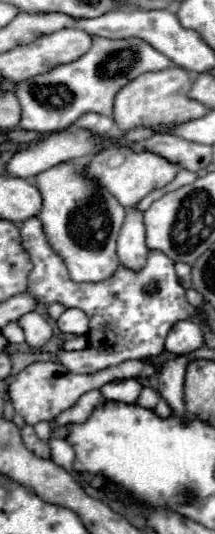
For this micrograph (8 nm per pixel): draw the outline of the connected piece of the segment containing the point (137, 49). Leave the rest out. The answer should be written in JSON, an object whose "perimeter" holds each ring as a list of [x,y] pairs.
{"perimeter":[[[92,36],[92,46],[78,60],[54,66],[50,72],[32,76],[16,84],[16,98],[22,108],[20,126],[40,134],[52,134],[68,130],[82,114],[98,112],[112,116],[112,102],[120,88],[138,78],[144,72],[164,70],[172,62],[154,50],[150,44],[138,38],[110,40]]]}

